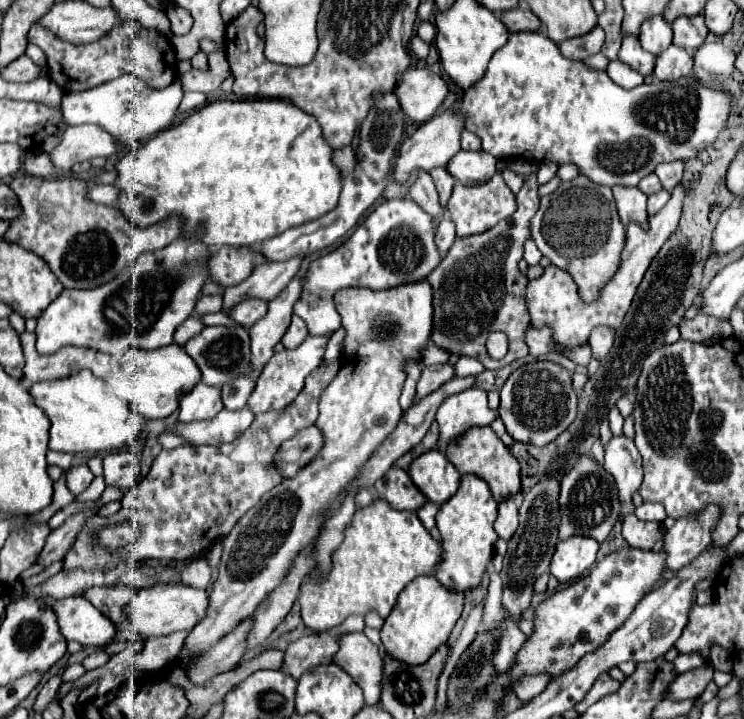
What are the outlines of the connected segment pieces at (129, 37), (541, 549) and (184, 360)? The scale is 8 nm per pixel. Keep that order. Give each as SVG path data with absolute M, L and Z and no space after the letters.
M126 21L122 27L112 29L102 39L86 45L64 43L64 39L56 39L56 35L44 31L44 27L36 23L28 33L28 41L38 45L46 53L50 79L62 91L86 91L126 73L144 79L144 83L154 89L168 87L176 79L176 55L172 43L158 31L144 29L138 21Z
M546 477L538 485L534 485L520 507L520 527L508 541L508 551L504 555L504 567L500 571L500 577L504 585L502 603L514 621L518 621L522 613L530 607L534 595L534 583L544 571L548 571L550 559L554 555L554 547L558 541L558 523L560 523L558 491L560 491L558 481L554 477Z
M170 343L168 347L158 347L156 351L144 349L128 349L118 365L112 369L110 379L106 379L106 387L122 399L130 403L130 407L144 415L146 419L164 419L174 409L178 409L178 401L184 393L188 393L200 381L200 369L194 359L178 345Z

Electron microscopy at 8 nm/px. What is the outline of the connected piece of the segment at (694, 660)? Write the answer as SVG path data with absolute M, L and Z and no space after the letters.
M698 652L679 654L673 661L674 669L678 674L701 667L704 663L705 659Z

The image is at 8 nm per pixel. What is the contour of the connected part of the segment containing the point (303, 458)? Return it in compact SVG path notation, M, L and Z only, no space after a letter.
M316 425L298 431L292 439L284 441L280 451L276 453L276 467L280 473L290 479L300 471L300 467L306 467L324 445L324 435L320 435L320 429Z

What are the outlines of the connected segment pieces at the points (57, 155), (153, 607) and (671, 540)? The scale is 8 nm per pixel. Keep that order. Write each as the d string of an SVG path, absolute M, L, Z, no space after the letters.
M76 125L62 133L60 145L52 151L50 157L56 167L70 169L74 163L94 157L110 157L120 149L120 143L116 143L116 139L112 139L112 135L108 135L102 127Z
M172 581L172 583L158 583L150 589L138 591L136 599L126 607L126 613L130 617L134 633L146 637L170 635L176 631L192 631L192 627L196 627L196 623L200 623L208 613L208 603L210 599L204 589L196 589L182 581Z
M712 505L706 507L698 517L678 519L676 525L664 535L662 551L668 555L664 567L678 571L680 567L692 563L692 559L696 559L696 555L710 545L710 531L718 517L720 509Z

